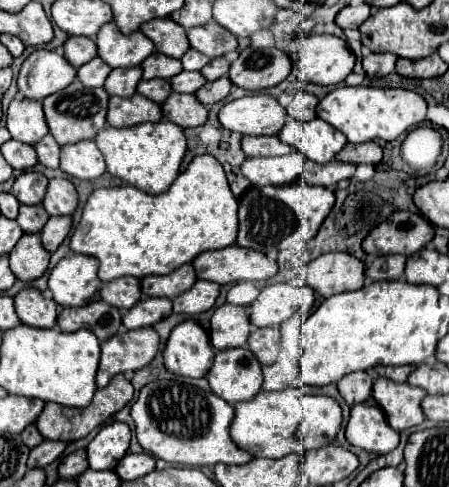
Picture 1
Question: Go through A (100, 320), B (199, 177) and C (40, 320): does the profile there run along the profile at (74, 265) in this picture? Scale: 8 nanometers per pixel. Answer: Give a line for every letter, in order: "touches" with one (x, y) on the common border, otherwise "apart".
A: touches (80, 305)
B: touches (95, 258)
C: touches (53, 299)

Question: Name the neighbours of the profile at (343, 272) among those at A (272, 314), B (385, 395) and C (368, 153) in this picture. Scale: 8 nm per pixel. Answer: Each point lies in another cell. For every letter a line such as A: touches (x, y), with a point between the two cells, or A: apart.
A: touches (312, 288)
B: apart
C: apart

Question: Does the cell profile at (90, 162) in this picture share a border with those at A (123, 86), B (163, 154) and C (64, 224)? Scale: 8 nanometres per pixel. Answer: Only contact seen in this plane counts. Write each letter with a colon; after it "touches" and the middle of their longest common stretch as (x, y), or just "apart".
A: apart
B: touches (101, 154)
C: apart

